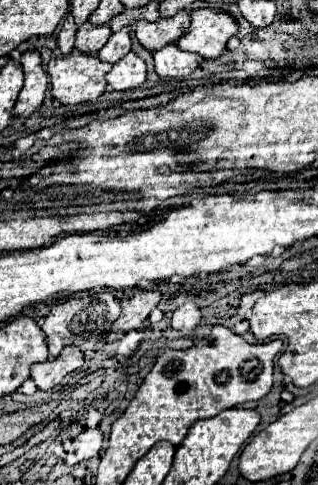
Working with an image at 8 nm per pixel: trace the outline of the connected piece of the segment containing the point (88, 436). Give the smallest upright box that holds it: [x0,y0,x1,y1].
[65,428,103,466]

